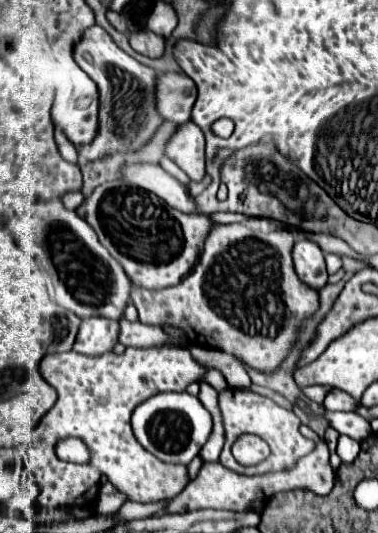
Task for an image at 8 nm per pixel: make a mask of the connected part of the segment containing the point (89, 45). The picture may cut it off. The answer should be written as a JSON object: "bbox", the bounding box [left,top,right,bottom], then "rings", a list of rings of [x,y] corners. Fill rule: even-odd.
{"bbox":[75,25,163,163],"rings":[[[97,25],[87,29],[79,45],[75,45],[75,61],[93,81],[97,81],[101,93],[99,129],[93,143],[79,149],[79,163],[99,161],[113,153],[133,153],[145,147],[147,141],[151,141],[155,135],[157,127],[163,123],[155,99],[157,73],[121,51],[111,41],[111,37],[107,37],[105,29]]]}

